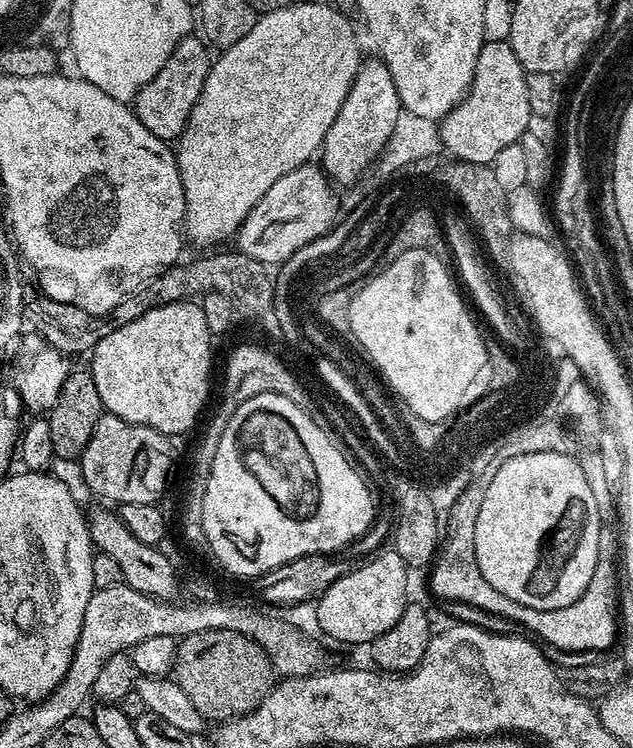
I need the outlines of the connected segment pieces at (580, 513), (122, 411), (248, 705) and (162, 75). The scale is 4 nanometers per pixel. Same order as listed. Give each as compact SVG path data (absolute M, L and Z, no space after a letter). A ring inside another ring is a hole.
M534 452L518 454L516 458L510 458L502 462L498 474L490 482L486 490L486 499L482 502L482 510L478 510L478 526L474 526L474 554L478 562L478 570L482 570L482 578L498 590L498 594L506 594L514 602L518 602L524 608L534 610L558 610L562 606L570 606L582 598L586 586L590 586L590 578L594 578L594 566L598 566L598 544L600 538L600 511L594 504L593 493L589 483L586 482L583 463L575 455L558 452Z
M179 300L170 302L166 306L158 306L154 310L146 310L146 314L135 318L134 322L127 323L126 326L122 326L112 334L106 334L106 338L102 338L102 342L98 342L90 353L90 359L92 359L90 371L94 378L94 386L98 386L98 398L102 398L105 412L114 414L126 422L134 422L138 426L150 426L169 438L177 438L176 436L182 435L183 432L190 431L195 426L196 419L199 418L200 411L204 408L204 403L208 400L208 379L212 376L212 343L214 343L214 337L207 329L201 305L192 300Z
M209 628L198 634L179 637L171 675L178 686L182 686L190 702L194 702L194 710L201 712L208 722L223 722L250 714L250 710L257 708L262 698L266 698L274 683L272 663L258 642L234 630Z
M190 34L170 54L168 61L154 74L150 82L141 86L136 93L134 111L136 117L158 138L175 142L184 133L188 125L190 110L194 110L194 102L198 102L198 94L202 94L202 86L206 82L208 72L212 69L213 57L207 43L199 35Z

